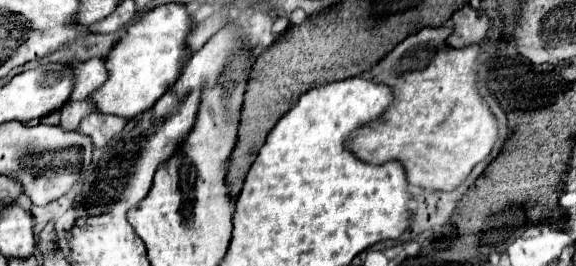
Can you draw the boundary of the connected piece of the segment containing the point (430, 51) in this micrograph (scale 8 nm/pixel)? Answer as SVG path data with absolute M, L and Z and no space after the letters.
M449 27L421 29L419 33L409 35L403 43L399 43L393 53L387 53L375 67L361 73L361 77L365 79L389 85L393 91L393 103L383 111L381 117L353 131L349 135L349 141L345 143L357 159L371 165L399 161L407 173L409 185L439 191L453 191L457 185L461 185L471 173L471 169L491 153L497 139L497 121L489 111L487 103L479 97L475 85L473 65L479 57L481 47L447 47L447 35Z

